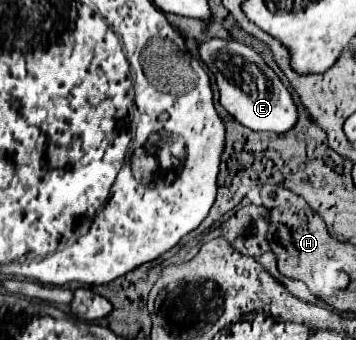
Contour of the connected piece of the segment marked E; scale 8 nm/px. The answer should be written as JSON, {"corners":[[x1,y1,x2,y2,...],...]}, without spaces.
{"corners":[[213,38,199,44,201,60,217,76,221,90,221,106,243,126,251,130,269,130,275,134,285,134,297,124,297,106,291,92,281,82,281,78,265,64,265,60,249,46,241,42,227,42]]}

